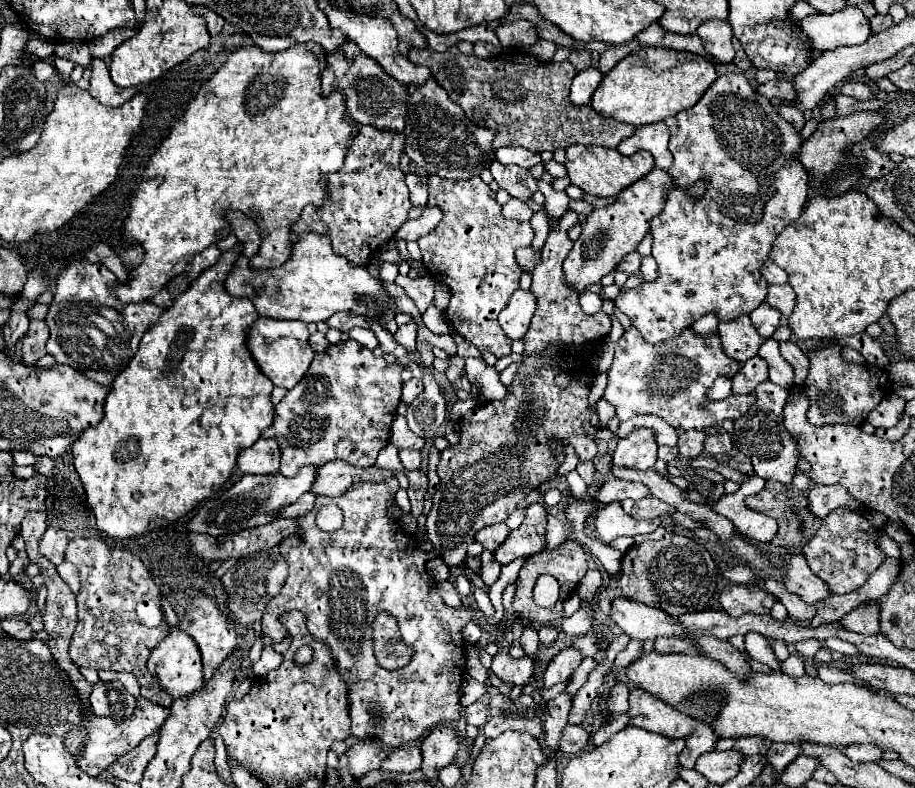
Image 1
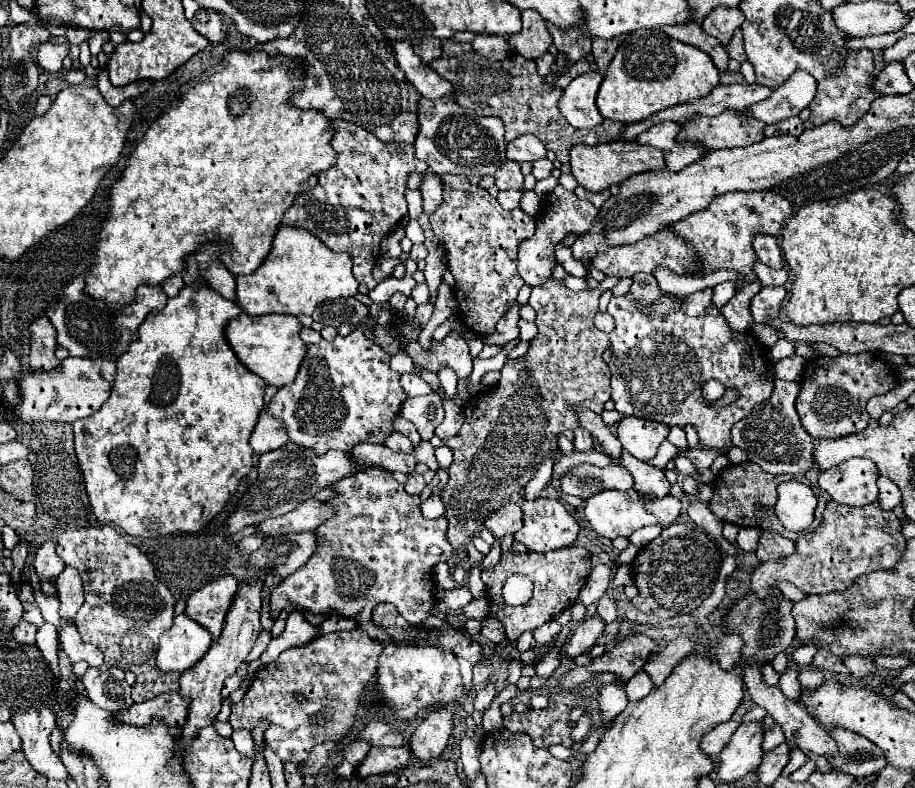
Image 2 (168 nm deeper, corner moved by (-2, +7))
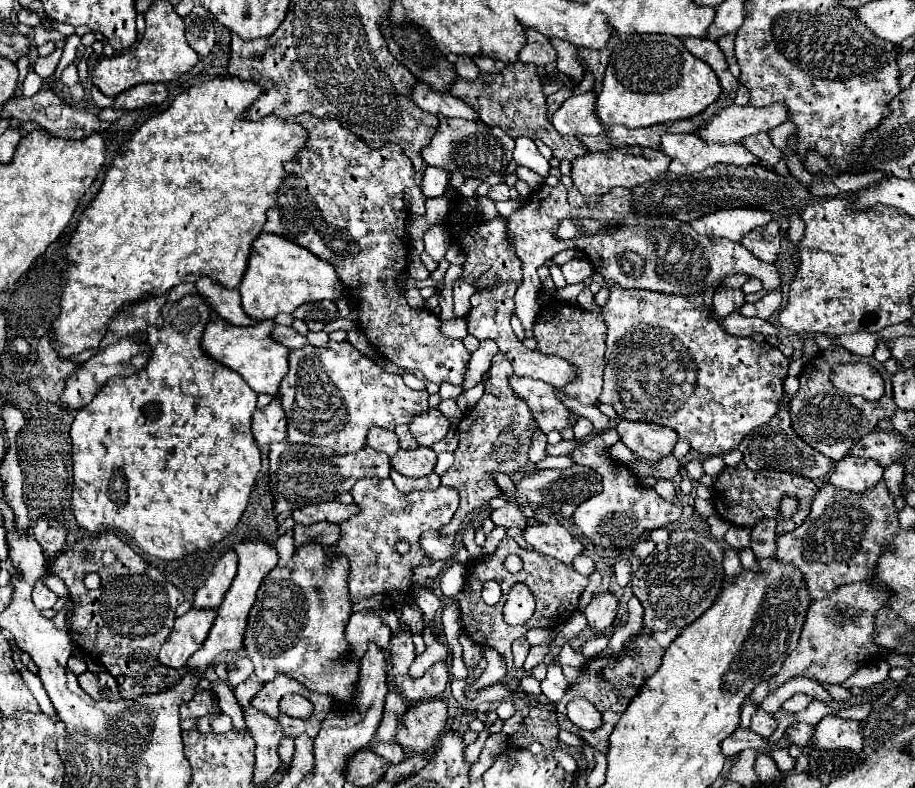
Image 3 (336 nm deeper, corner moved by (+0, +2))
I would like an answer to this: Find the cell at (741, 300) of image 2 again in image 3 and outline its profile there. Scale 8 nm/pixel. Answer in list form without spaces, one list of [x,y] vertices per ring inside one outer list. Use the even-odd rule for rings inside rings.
[[[719,287],[713,297],[713,313],[719,319],[725,319],[733,311],[737,311],[745,303],[745,293],[741,289],[725,289]]]

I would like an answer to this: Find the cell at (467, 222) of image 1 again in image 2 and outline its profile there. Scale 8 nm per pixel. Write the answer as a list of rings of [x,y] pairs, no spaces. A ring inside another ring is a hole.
[[[443,176],[443,202],[429,216],[431,228],[447,252],[447,266],[455,276],[455,296],[463,324],[487,336],[513,306],[523,286],[517,274],[517,248],[535,232],[535,220],[523,210],[505,212],[487,190],[469,184],[465,176]]]

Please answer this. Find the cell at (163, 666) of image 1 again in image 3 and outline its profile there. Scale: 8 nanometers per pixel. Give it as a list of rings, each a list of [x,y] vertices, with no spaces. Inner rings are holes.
[[[191,609],[185,615],[177,617],[169,639],[163,643],[163,647],[159,651],[159,661],[165,667],[181,671],[185,667],[187,659],[195,651],[199,651],[199,647],[205,643],[215,615],[217,615],[217,611]]]

